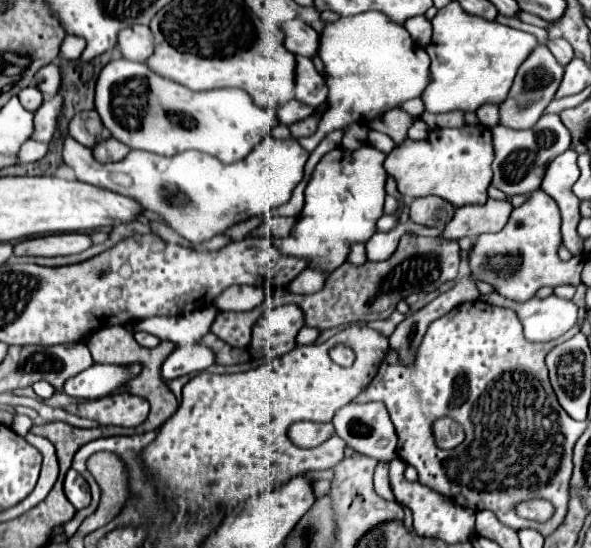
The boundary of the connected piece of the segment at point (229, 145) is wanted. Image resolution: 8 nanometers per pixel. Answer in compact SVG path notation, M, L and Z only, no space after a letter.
M119 59L109 61L97 79L95 87L95 109L103 125L111 135L123 141L129 149L141 149L155 155L177 155L187 149L203 151L221 159L223 163L235 163L249 155L249 151L265 139L277 125L277 111L257 107L251 97L241 89L211 89L211 91L189 91L187 87L173 83L157 73L153 73L145 63Z

